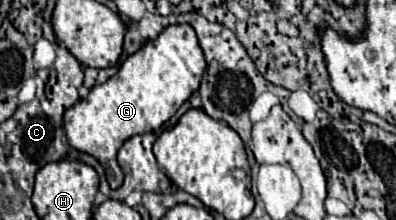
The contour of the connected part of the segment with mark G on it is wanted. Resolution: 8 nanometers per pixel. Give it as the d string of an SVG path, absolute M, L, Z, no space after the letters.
M190 25L164 27L156 39L142 45L134 55L128 55L116 75L92 87L86 99L80 99L64 111L64 129L70 145L76 151L96 157L106 169L110 187L118 189L122 185L122 169L116 153L122 143L136 133L150 133L164 125L198 91L204 71L206 59L194 29Z

